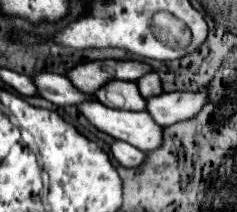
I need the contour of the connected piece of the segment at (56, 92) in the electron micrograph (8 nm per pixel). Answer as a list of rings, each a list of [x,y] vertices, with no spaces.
[[[40,73],[34,77],[40,95],[56,105],[80,105],[84,101],[96,101],[96,95],[86,95],[68,81],[66,75]]]

